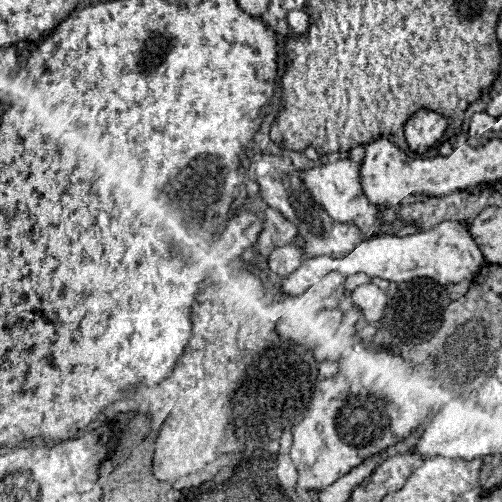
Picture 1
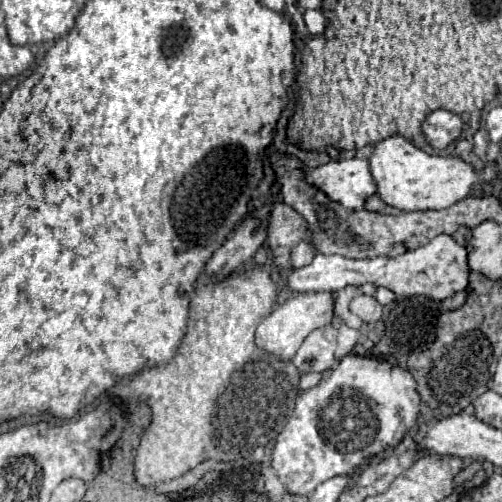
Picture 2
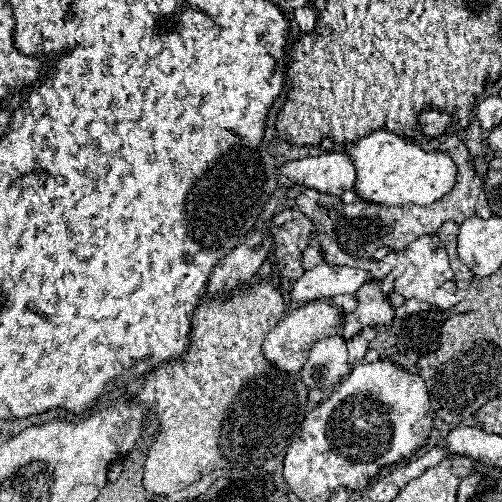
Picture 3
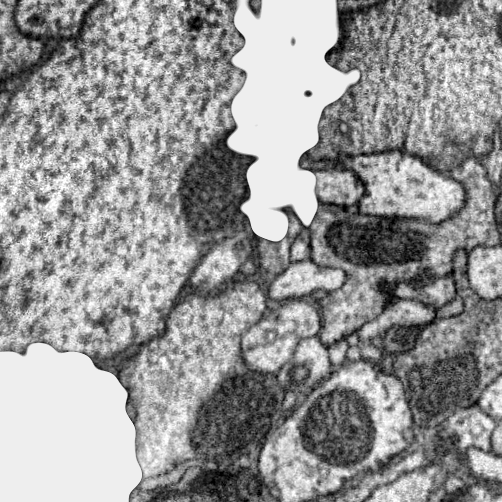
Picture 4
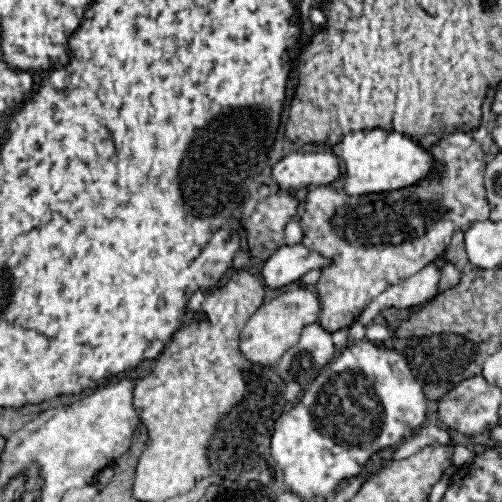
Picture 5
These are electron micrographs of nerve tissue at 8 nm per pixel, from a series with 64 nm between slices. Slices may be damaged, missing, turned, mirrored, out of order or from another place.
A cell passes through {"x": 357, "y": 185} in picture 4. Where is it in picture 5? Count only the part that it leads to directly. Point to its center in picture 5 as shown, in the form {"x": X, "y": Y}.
{"x": 298, "y": 171}

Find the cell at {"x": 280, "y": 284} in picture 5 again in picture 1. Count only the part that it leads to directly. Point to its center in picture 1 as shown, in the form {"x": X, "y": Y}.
{"x": 446, "y": 254}

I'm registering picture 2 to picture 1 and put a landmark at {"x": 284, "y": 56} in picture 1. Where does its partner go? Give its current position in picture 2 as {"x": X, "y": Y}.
{"x": 300, "y": 52}

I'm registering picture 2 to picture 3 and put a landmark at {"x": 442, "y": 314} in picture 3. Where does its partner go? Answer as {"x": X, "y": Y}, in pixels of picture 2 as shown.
{"x": 431, "y": 307}

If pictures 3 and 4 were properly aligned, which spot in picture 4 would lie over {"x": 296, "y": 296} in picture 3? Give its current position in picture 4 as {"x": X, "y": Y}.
{"x": 282, "y": 291}

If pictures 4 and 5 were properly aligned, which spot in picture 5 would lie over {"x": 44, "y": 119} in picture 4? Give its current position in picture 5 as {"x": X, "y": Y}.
{"x": 39, "y": 146}

